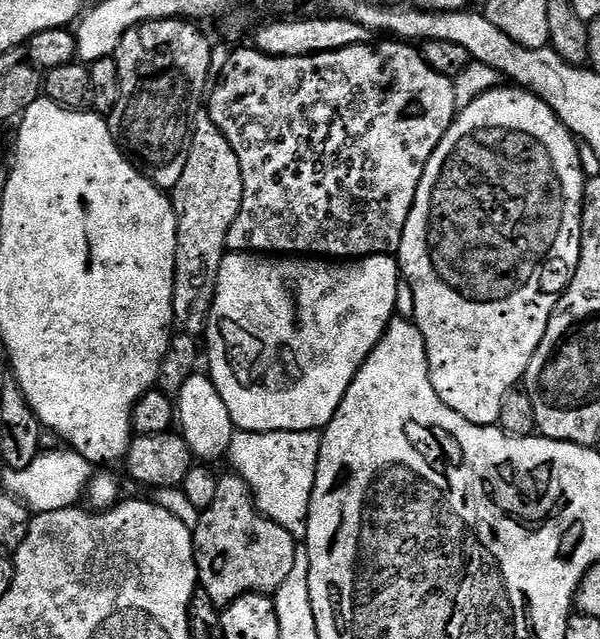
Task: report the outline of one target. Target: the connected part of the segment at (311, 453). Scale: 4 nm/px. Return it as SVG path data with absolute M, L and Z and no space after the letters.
M236 430L229 460L238 474L249 480L250 486L257 492L257 506L268 519L288 529L302 528L313 511L311 498L315 495L315 482L319 479L319 458L325 455L325 439L319 431L253 431Z

